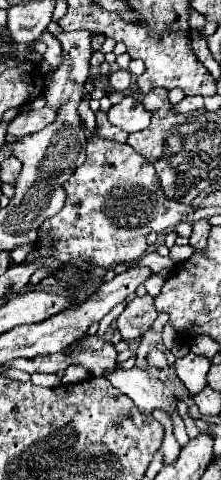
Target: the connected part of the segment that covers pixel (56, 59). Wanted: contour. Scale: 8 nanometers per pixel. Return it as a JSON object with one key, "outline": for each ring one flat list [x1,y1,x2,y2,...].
{"outline":[[48,31,40,39,46,41,46,45,48,45,48,51,44,53,44,61,48,61,50,67,52,67,52,71,54,71,62,63,62,47,60,47,60,43]]}

